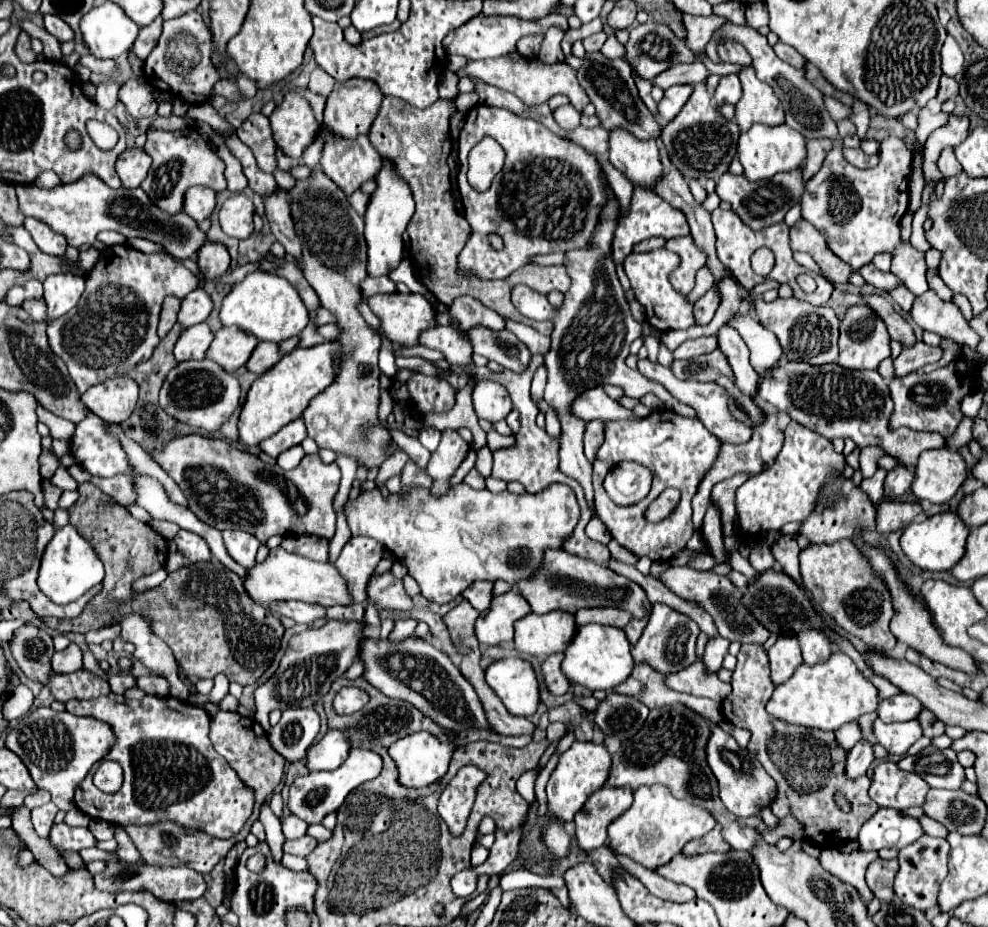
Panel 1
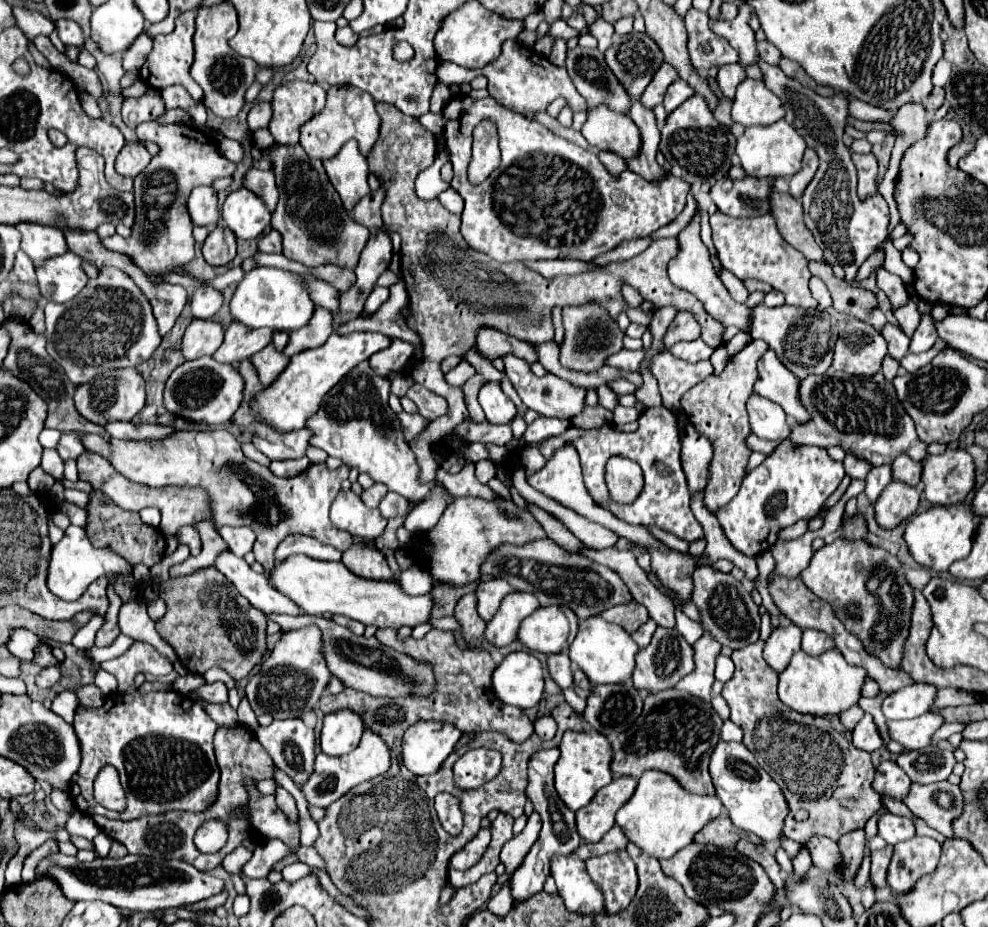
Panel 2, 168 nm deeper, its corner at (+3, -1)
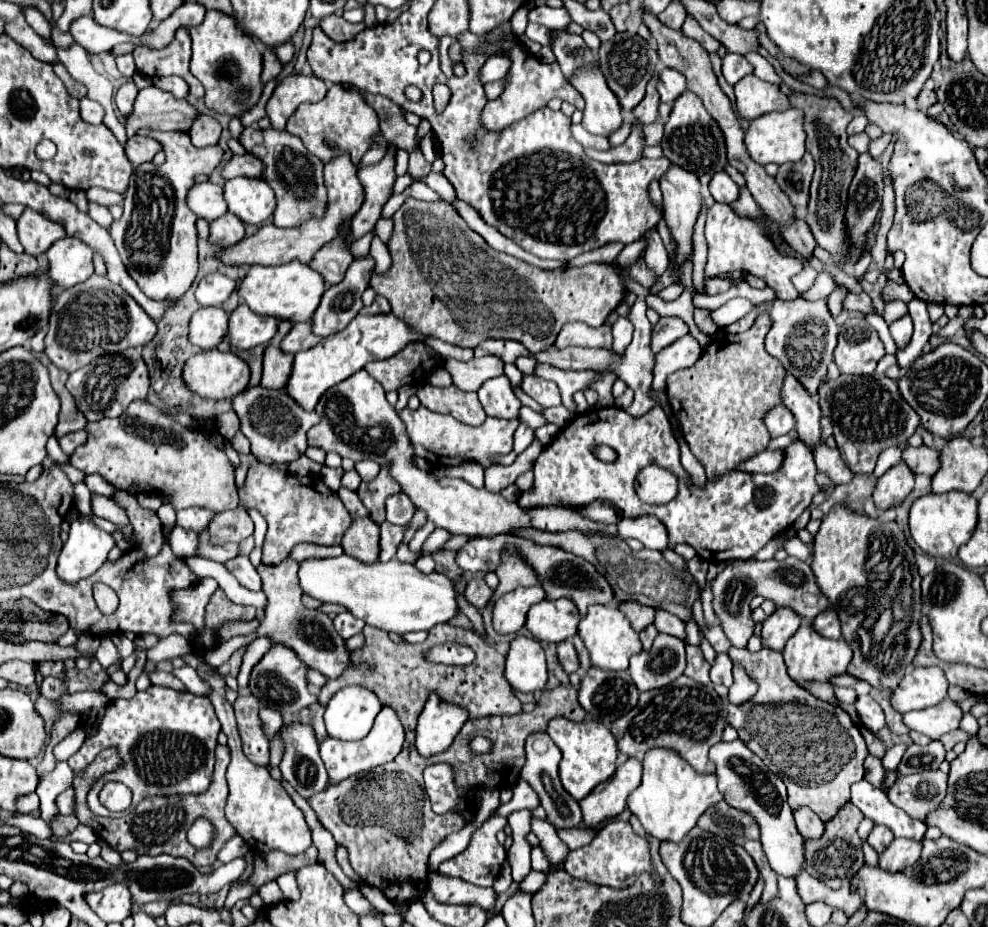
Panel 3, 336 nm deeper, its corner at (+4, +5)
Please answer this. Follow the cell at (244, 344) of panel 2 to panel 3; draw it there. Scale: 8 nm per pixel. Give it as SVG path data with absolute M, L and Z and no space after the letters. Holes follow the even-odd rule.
M240 304L230 314L230 344L242 350L266 344L276 334L276 326L274 316L258 316L246 304Z

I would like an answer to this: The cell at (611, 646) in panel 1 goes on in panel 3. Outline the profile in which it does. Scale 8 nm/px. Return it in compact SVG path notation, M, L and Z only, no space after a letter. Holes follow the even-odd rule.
M604 604L590 606L588 614L578 624L578 634L582 636L582 640L590 652L592 664L602 670L614 670L614 672L626 670L630 656L638 654L642 650L638 632L630 626L628 618L616 606L604 606Z

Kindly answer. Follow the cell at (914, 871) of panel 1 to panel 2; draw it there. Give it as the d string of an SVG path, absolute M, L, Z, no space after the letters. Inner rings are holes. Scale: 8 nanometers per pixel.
M915 836L907 842L899 842L895 846L895 854L889 864L887 884L897 894L903 896L907 890L915 888L915 882L931 874L939 862L941 844L933 838Z

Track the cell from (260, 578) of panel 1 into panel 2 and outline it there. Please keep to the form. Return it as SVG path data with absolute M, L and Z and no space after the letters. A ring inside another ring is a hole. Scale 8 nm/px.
M293 554L285 560L281 560L271 572L269 582L291 598L305 614L315 616L333 616L343 614L353 620L359 620L363 624L373 624L377 628L401 628L401 626L417 626L427 622L429 610L433 606L431 596L407 596L397 582L377 582L377 580L365 580L349 572L343 562L321 562L313 560L309 556Z

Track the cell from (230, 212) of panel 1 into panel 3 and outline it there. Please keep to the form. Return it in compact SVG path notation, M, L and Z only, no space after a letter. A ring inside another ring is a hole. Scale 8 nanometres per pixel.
M232 178L224 186L228 210L246 224L266 222L274 208L274 190L262 178Z

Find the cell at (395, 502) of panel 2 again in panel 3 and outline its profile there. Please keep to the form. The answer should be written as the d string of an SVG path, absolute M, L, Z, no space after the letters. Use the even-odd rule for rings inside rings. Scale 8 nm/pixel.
M402 492L402 494L394 494L386 500L386 520L398 526L406 526L412 516L416 512L416 506L412 504L412 500Z

